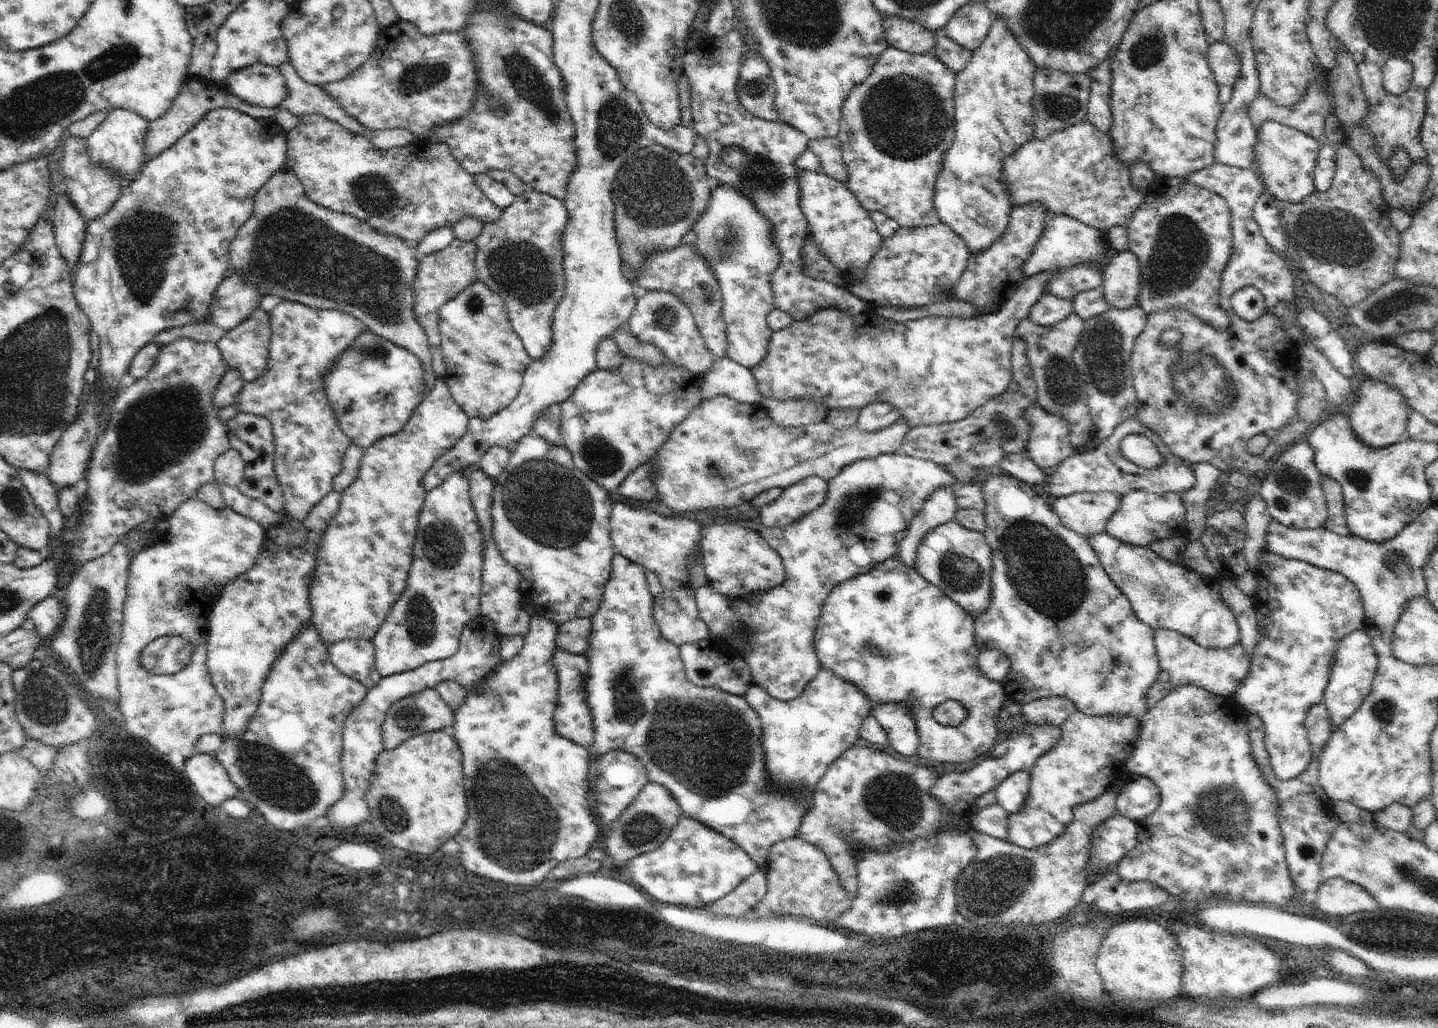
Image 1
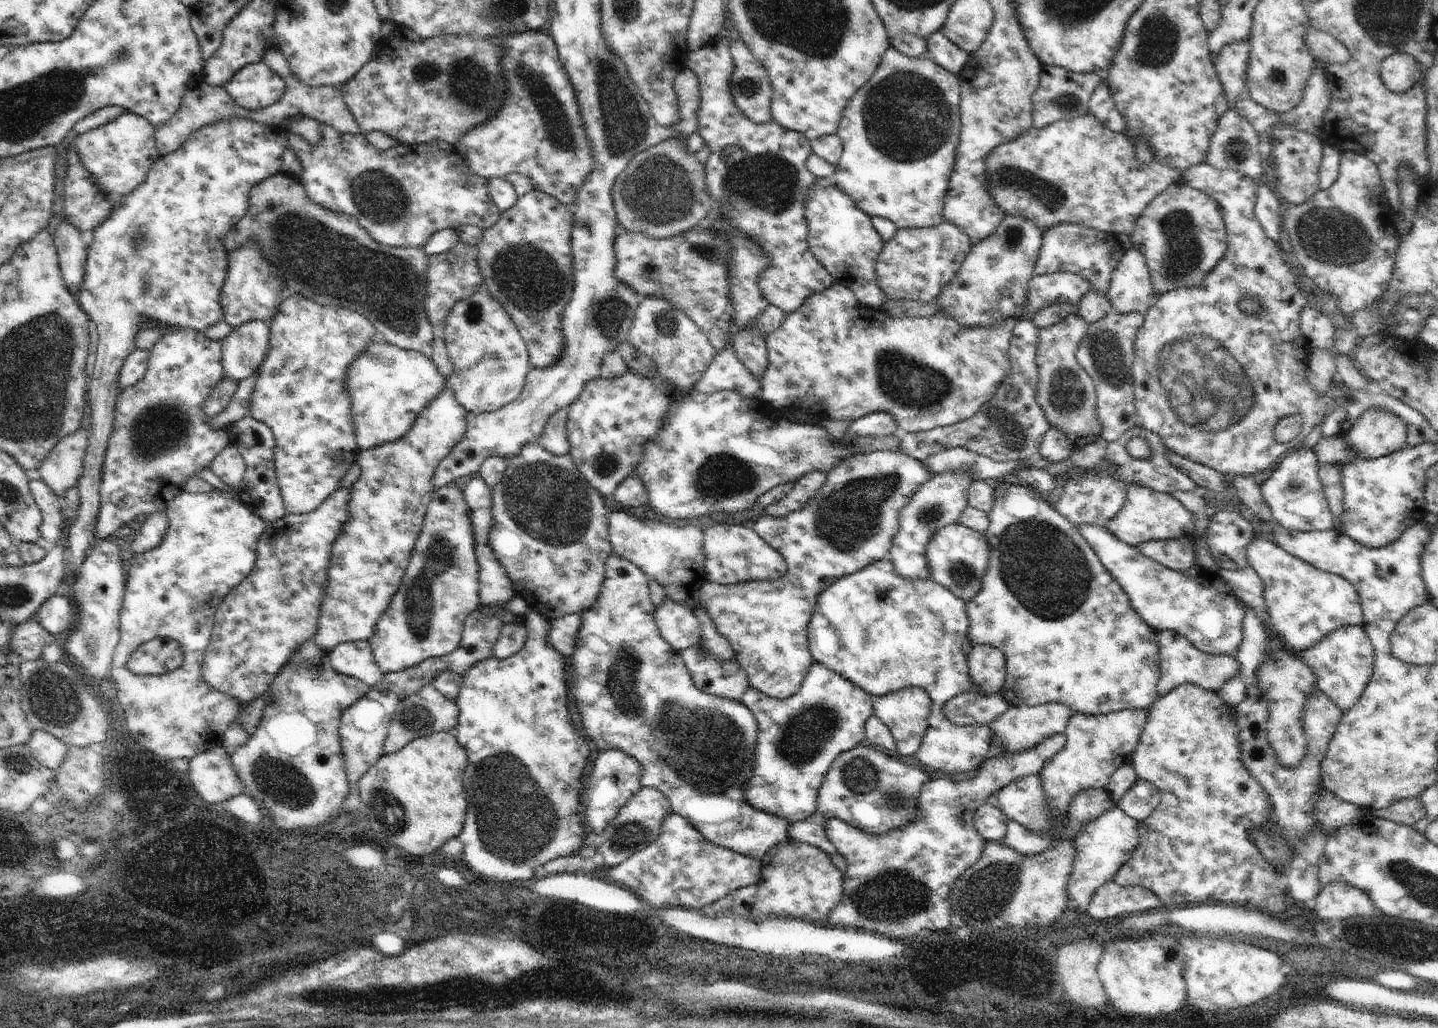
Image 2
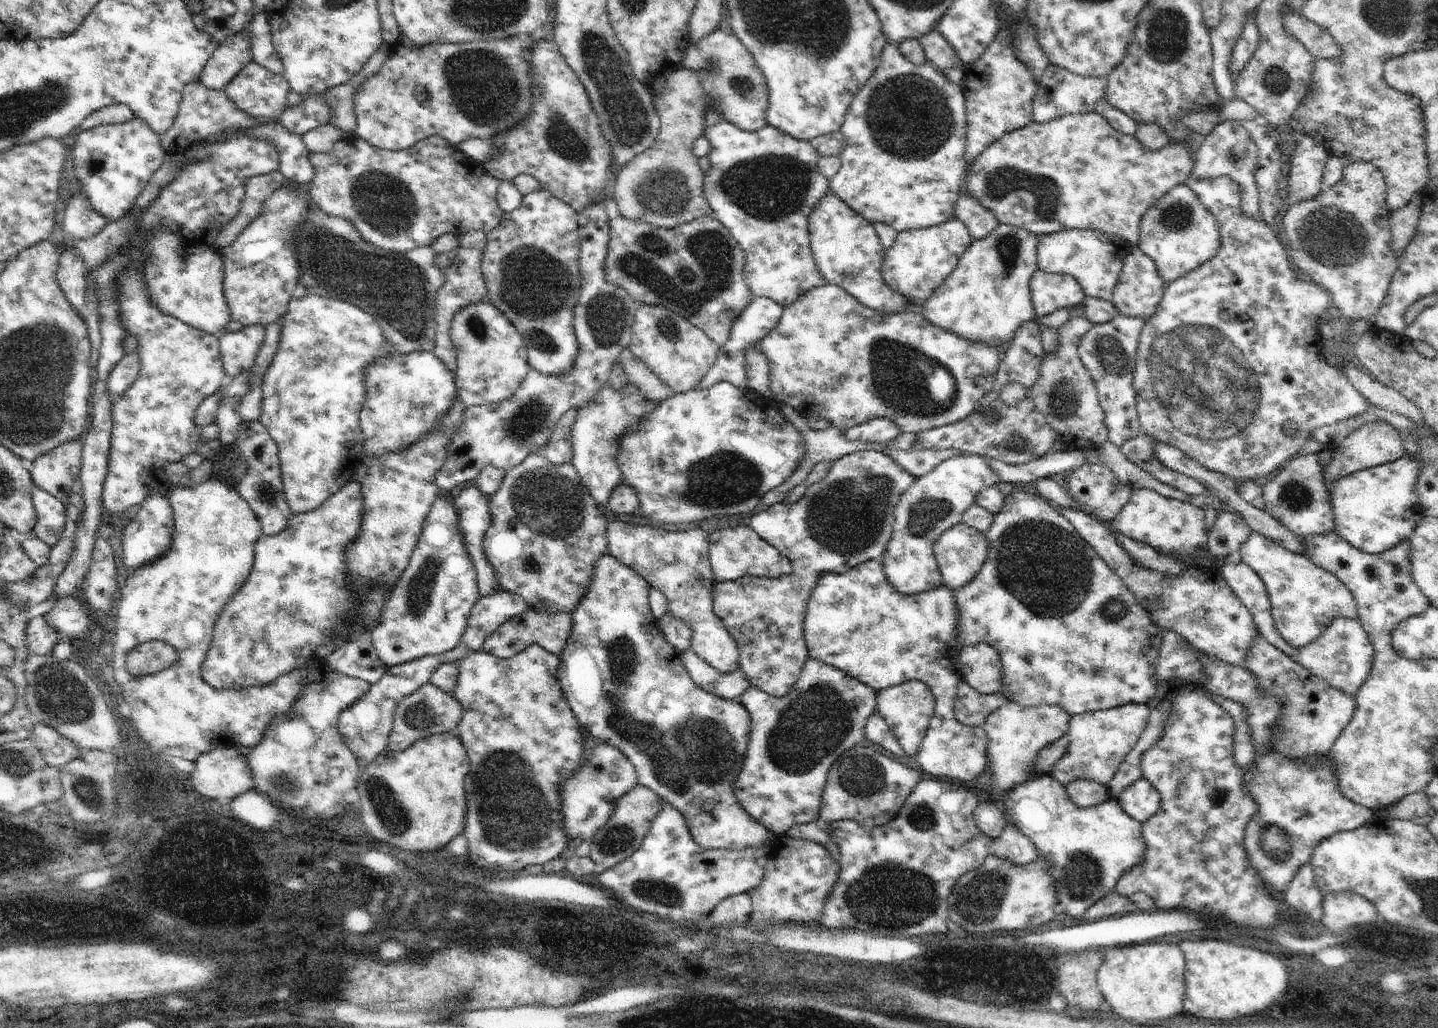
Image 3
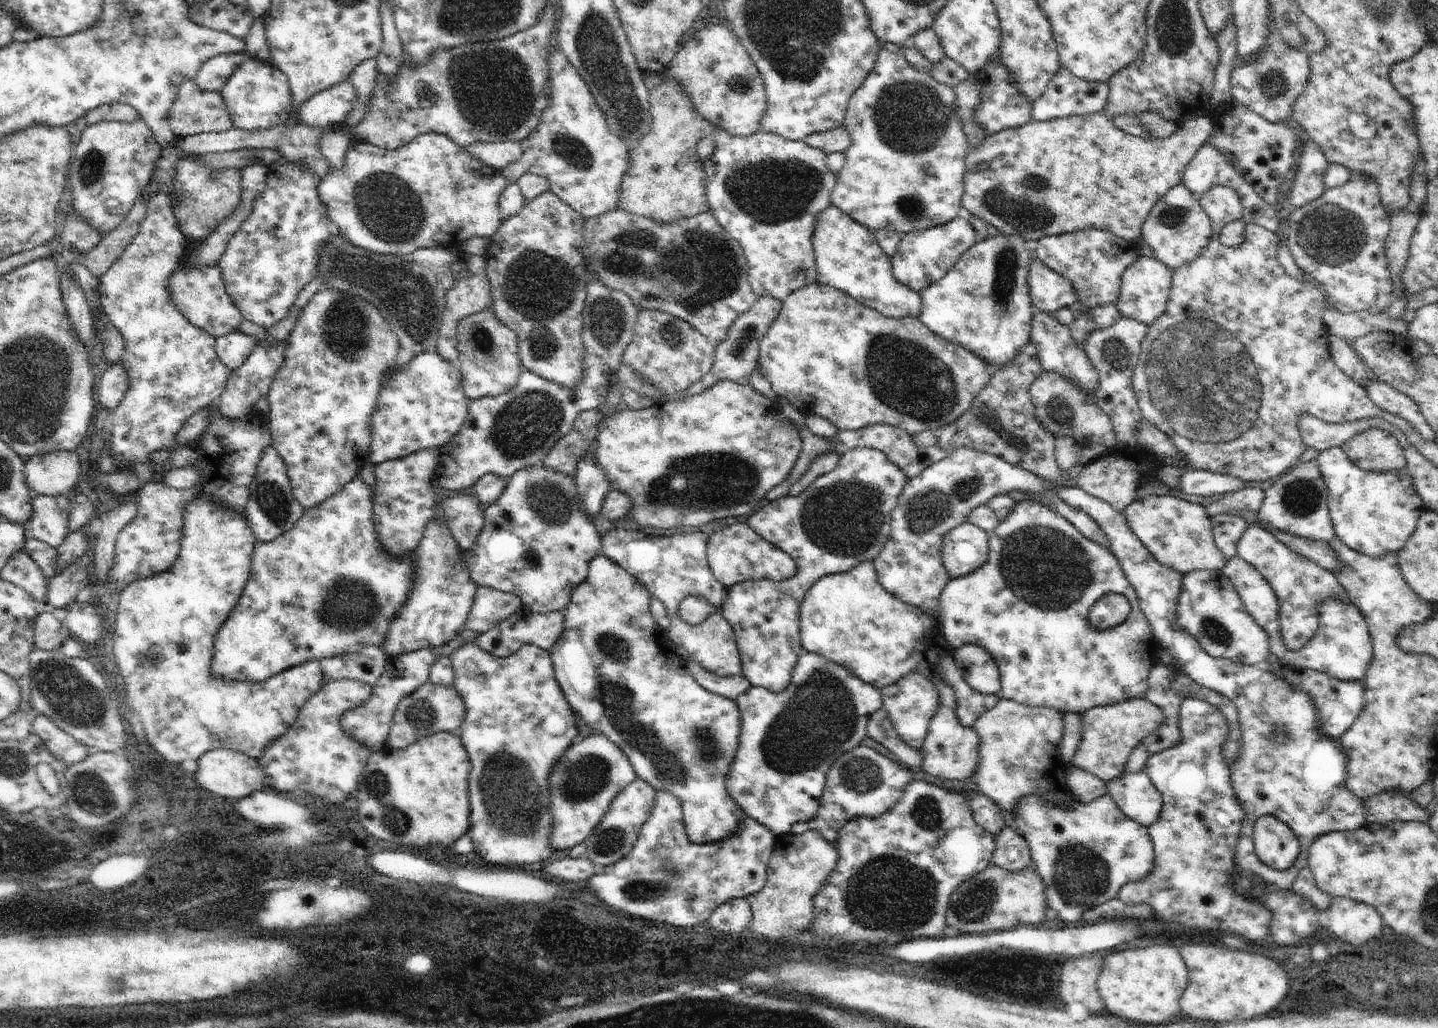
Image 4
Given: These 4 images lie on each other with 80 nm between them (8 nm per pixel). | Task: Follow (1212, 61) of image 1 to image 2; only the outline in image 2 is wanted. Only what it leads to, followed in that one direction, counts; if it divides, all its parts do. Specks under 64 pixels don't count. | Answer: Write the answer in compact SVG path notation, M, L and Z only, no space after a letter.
M1250 37L1241 43L1226 45L1222 53L1213 59L1215 73L1218 75L1226 102L1234 105L1244 94L1249 54L1251 53Z

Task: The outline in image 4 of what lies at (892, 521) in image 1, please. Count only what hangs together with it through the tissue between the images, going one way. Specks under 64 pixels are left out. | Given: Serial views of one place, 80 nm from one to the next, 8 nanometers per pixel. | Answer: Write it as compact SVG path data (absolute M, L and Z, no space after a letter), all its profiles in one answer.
M868 447L847 450L836 468L820 476L807 490L798 496L782 496L764 503L753 512L748 526L761 538L786 552L796 564L796 574L782 581L748 580L726 589L726 602L720 606L720 614L732 626L742 664L742 675L751 686L760 686L770 692L784 692L792 680L794 666L805 649L800 642L798 616L806 592L814 582L826 575L851 570L865 561L874 561L891 534L892 512L898 504L900 492L909 478L895 466L886 454Z

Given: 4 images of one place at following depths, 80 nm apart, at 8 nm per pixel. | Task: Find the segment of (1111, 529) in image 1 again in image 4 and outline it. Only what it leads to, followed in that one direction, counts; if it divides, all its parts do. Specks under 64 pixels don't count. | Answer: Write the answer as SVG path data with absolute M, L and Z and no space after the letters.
M1154 496L1136 498L1126 510L1126 524L1140 538L1146 549L1164 566L1170 566L1183 576L1194 570L1223 571L1228 558L1214 544L1211 517L1204 507L1186 502L1181 496Z

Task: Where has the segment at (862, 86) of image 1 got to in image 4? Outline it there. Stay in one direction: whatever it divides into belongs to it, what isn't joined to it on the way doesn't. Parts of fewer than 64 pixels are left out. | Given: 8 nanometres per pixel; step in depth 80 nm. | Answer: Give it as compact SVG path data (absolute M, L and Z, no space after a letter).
M885 43L882 50L878 52L874 68L870 70L870 74L866 76L866 80L862 82L862 86L852 94L843 121L844 128L848 130L852 142L850 147L844 151L846 162L844 162L844 168L838 172L836 186L834 186L832 194L830 194L830 201L834 206L838 206L844 214L848 214L854 222L866 226L868 230L876 232L880 228L888 228L888 230L898 232L902 235L943 226L960 214L963 214L961 199L963 198L964 191L965 161L970 150L968 142L966 142L966 134L964 134L962 122L960 122L955 109L956 96L954 94L954 87L942 84L942 82L936 82L932 78L930 71L916 70L913 66L910 66L905 58L905 50L906 48L903 45Z

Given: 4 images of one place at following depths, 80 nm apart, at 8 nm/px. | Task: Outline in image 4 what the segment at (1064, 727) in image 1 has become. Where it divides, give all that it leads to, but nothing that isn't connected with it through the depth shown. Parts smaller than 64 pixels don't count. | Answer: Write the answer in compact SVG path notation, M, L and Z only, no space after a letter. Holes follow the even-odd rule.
M1147 699L1120 701L1120 704L1098 706L1088 710L1082 716L1080 744L1072 760L1066 763L1066 775L1069 775L1072 766L1076 766L1090 774L1096 774L1104 783L1114 780L1123 774L1132 750L1156 732L1162 722L1168 724L1168 716L1164 716L1162 708ZM1012 824L996 837L997 849L991 864L1008 872L1018 872L1032 866L1030 846Z

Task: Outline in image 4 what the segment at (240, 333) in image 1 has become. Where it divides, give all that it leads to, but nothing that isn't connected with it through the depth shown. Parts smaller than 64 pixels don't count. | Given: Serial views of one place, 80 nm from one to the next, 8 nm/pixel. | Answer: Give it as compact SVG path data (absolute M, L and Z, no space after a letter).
M238 331L216 338L214 348L218 359L232 372L248 360L259 343L254 336Z

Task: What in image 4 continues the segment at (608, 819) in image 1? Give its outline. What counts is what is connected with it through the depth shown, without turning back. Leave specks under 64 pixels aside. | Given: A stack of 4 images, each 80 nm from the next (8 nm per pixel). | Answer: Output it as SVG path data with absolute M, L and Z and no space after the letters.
M604 734L577 738L568 752L558 760L550 772L550 806L554 818L554 830L550 836L552 848L558 855L565 855L574 846L584 843L592 830L602 822L614 798L636 780L632 764Z

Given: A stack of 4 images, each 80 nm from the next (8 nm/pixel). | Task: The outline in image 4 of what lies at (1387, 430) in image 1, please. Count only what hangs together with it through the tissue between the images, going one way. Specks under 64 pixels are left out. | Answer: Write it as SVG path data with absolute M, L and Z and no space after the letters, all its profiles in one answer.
M1370 428L1341 447L1352 464L1366 472L1407 470L1406 456L1398 438L1386 430Z

